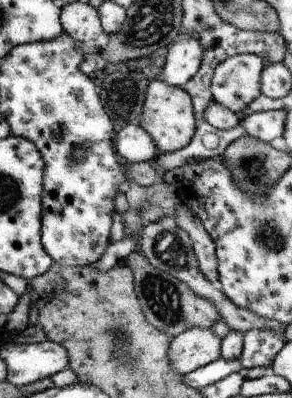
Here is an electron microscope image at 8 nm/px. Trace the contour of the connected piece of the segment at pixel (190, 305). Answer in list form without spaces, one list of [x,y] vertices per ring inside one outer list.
[[[138,246],[138,250],[134,250],[132,254],[128,254],[124,264],[131,268],[135,275],[135,293],[143,307],[144,316],[147,316],[148,322],[160,329],[160,332],[167,333],[169,338],[174,338],[194,327],[212,328],[218,320],[223,320],[216,304],[194,294],[190,286],[180,282],[178,278],[154,268],[142,254],[142,246]]]

